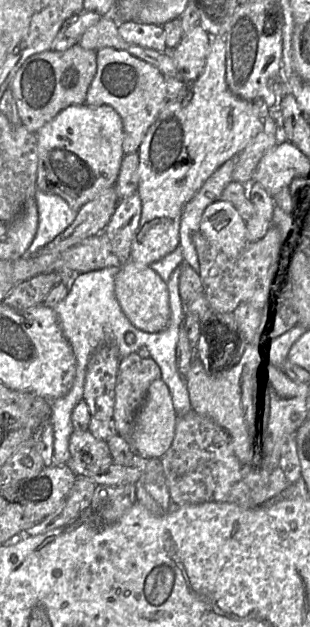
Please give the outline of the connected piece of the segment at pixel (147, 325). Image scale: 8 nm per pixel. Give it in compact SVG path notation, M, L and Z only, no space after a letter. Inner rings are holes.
M134 263L122 264L115 276L115 296L128 320L145 332L160 332L170 321L169 294L166 282L150 266Z

